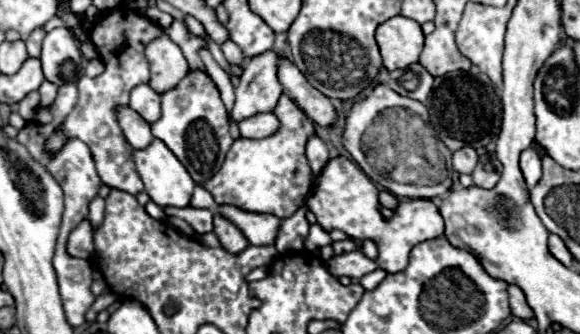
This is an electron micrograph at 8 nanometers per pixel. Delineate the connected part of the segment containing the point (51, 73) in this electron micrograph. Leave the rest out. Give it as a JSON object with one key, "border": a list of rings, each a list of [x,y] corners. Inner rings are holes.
{"border":[[[61,26],[51,30],[45,40],[43,40],[43,52],[41,52],[41,66],[43,66],[43,76],[45,80],[61,86],[65,82],[73,82],[75,78],[69,78],[61,72],[63,64],[71,60],[75,66],[81,66],[81,52],[77,42],[73,40],[71,32]]]}

